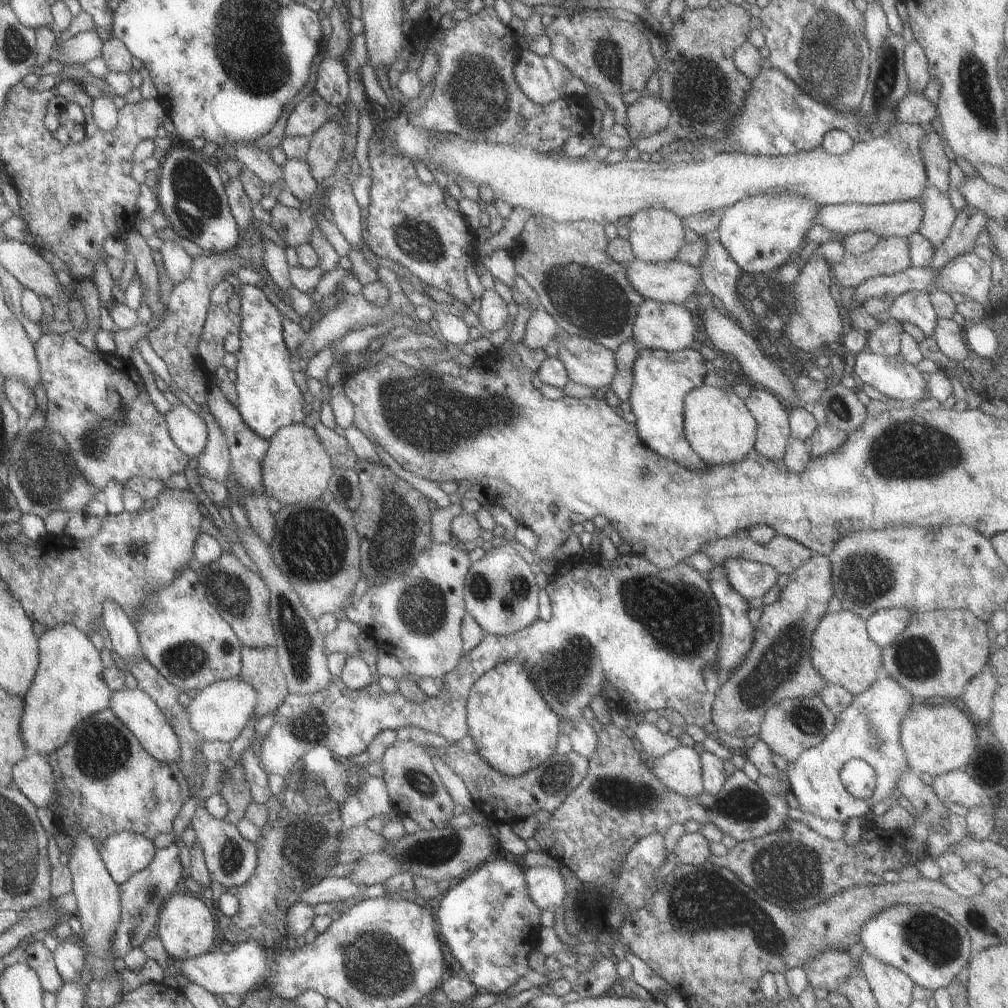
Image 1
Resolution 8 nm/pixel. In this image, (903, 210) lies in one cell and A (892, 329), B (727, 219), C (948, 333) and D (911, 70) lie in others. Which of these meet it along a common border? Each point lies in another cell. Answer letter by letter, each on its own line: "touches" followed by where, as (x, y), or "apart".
A: apart
B: touches (814, 215)
C: apart
D: apart

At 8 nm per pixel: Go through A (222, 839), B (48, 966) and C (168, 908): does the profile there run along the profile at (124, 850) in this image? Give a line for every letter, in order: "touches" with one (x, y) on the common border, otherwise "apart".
A: apart
B: apart
C: apart

